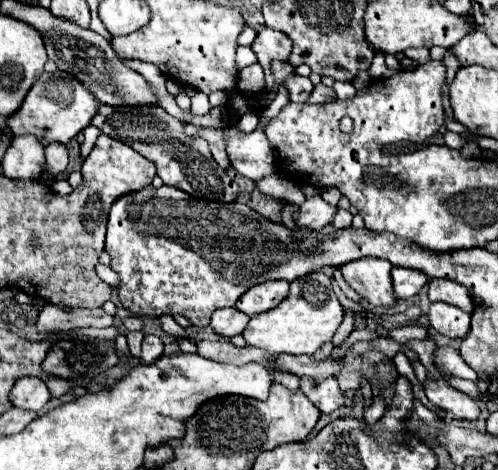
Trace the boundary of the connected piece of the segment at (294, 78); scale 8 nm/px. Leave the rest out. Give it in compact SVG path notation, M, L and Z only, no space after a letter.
M290 74L290 76L282 82L282 86L288 90L290 102L306 102L308 96L310 96L310 92L312 92L312 88L314 88L308 78L298 76L298 74Z

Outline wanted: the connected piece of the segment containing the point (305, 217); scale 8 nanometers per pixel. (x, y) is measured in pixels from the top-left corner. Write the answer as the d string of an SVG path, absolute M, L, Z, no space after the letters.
M302 188L306 200L304 204L300 206L300 216L296 220L298 226L302 228L312 228L312 230L318 230L318 228L324 228L328 224L332 224L334 220L334 214L336 214L336 206L330 206L318 188Z

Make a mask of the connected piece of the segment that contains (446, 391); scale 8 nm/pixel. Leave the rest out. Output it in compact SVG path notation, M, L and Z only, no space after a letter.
M428 376L424 380L424 392L426 392L430 402L434 402L442 410L454 414L456 418L472 422L472 420L476 420L480 416L478 402L474 402L466 394L454 390L446 380L434 380L434 378Z

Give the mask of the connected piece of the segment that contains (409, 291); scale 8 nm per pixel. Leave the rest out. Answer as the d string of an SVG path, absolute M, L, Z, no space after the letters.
M392 268L394 290L398 298L410 298L420 292L420 288L430 280L424 272L414 268Z

